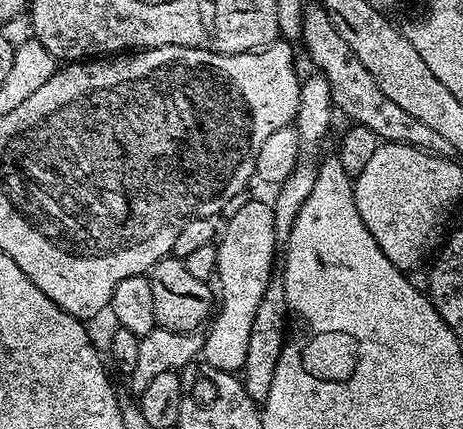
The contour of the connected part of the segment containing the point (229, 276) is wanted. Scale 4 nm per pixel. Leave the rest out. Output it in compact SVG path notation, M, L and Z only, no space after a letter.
M269 200L244 202L231 215L226 230L223 233L221 230L216 244L216 289L220 300L208 327L210 331L205 332L200 357L205 364L216 367L216 371L237 374L248 359L248 342L252 336L252 322L256 320L256 307L260 307L260 299L264 299L264 291L275 272L274 248L277 245L279 248L280 238L274 229L273 204Z

